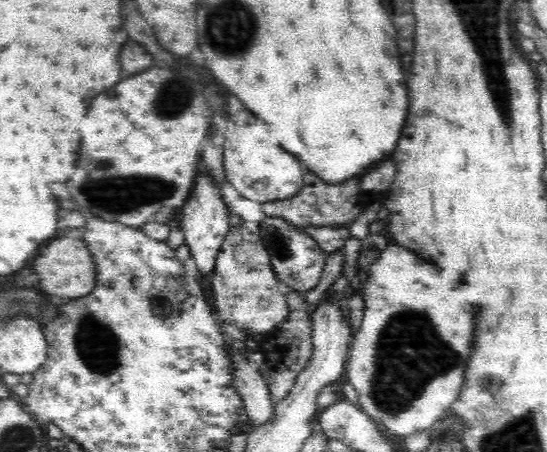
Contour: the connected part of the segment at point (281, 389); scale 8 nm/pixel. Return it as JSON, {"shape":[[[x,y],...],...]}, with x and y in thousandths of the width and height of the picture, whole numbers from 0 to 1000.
{"shape":[[[527,639],[523,655],[532,688],[525,710],[503,735],[486,737],[483,748],[473,752],[475,763],[472,763],[472,777],[483,785],[483,803],[472,812],[472,819],[483,841],[490,845],[494,878],[501,892],[525,876],[541,843],[541,832],[563,803],[572,774],[569,692],[561,688],[567,673],[558,670],[556,653],[548,653],[545,644]]]}

